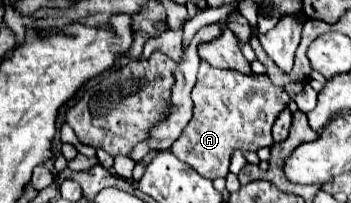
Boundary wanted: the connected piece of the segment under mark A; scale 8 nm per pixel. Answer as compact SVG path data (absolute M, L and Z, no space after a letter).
M200 63L198 79L192 89L194 117L174 141L172 153L186 161L196 173L206 179L226 177L230 157L236 149L258 151L272 145L272 125L282 109L288 107L288 93L282 87L272 85L268 75L242 75L238 71L226 71Z

